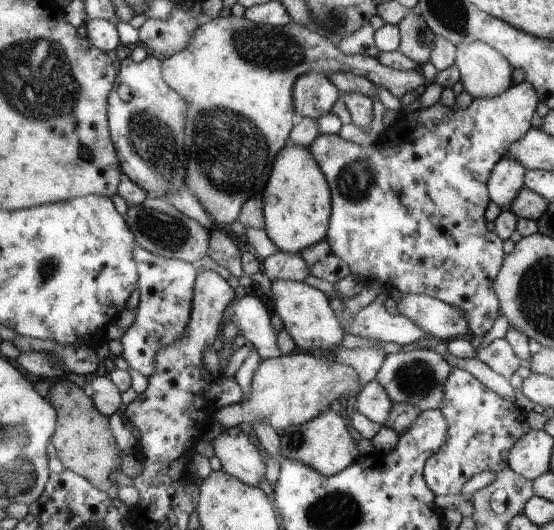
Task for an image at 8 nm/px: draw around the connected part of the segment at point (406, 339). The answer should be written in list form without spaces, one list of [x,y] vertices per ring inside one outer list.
[[[383,291],[353,318],[339,319],[343,329],[354,336],[382,342],[396,342],[400,346],[433,337],[430,333],[423,331],[423,328],[411,318],[400,314],[390,314],[385,307],[387,297],[387,292]]]

